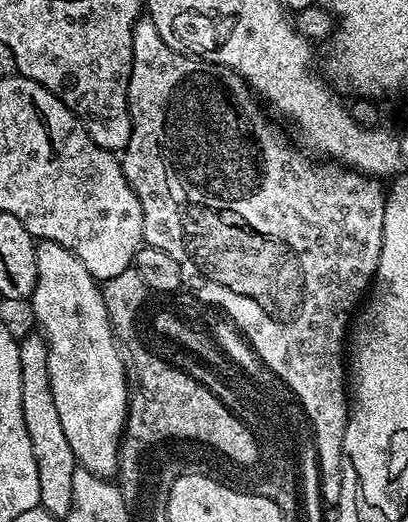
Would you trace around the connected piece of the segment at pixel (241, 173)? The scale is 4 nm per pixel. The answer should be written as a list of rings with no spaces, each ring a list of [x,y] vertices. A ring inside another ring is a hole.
[[[147,17],[138,19],[133,27],[133,68],[131,69],[131,77],[129,78],[129,112],[131,113],[131,121],[133,128],[131,129],[131,141],[127,141],[125,150],[120,156],[121,168],[127,177],[127,181],[131,185],[131,189],[139,197],[139,205],[143,209],[143,233],[145,234],[144,242],[155,249],[163,249],[170,257],[174,259],[181,270],[181,282],[186,288],[197,298],[201,299],[206,305],[213,309],[220,309],[233,323],[236,324],[237,330],[248,340],[251,347],[257,352],[259,358],[266,364],[289,387],[293,395],[302,405],[305,410],[305,415],[315,425],[316,432],[311,436],[312,441],[316,444],[317,449],[317,465],[319,468],[319,482],[321,503],[327,505],[336,505],[341,496],[341,464],[345,458],[343,453],[343,433],[347,433],[347,421],[349,420],[349,397],[347,394],[347,332],[351,327],[351,316],[358,310],[359,304],[366,298],[367,292],[370,290],[374,275],[377,274],[377,266],[379,265],[379,253],[383,249],[383,221],[385,220],[385,197],[386,192],[381,191],[381,187],[376,178],[366,177],[360,173],[354,173],[352,170],[346,169],[341,165],[329,165],[333,167],[316,167],[311,160],[308,159],[308,154],[300,155],[271,124],[265,120],[265,115],[261,112],[262,104],[255,98],[254,92],[251,90],[248,83],[241,78],[237,72],[220,67],[218,63],[207,63],[203,59],[198,59],[192,55],[184,55],[175,49],[171,49],[167,45],[167,41],[163,41],[163,37],[159,37],[159,29],[155,29],[155,25]],[[267,311],[277,311],[277,323],[273,321],[273,317]]]

